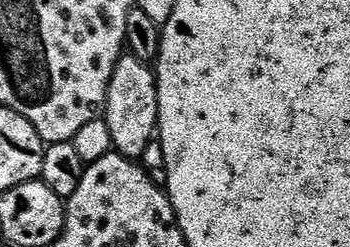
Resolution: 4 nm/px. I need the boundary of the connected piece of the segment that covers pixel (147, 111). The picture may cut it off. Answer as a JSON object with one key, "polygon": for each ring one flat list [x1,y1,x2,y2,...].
{"polygon":[[130,54,120,56,106,91,103,119,109,129,112,149,127,159,139,160,158,129,159,103,155,73,148,63]]}

